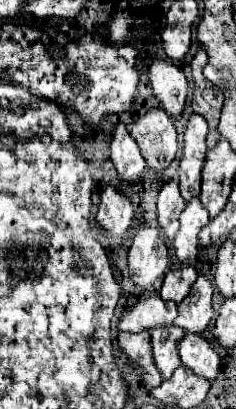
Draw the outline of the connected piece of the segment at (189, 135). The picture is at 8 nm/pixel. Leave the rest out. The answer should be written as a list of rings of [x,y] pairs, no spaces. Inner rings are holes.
[[[192,113],[188,119],[188,129],[184,133],[184,149],[178,169],[180,191],[186,201],[200,193],[200,171],[206,157],[206,135],[208,135],[206,119],[202,119],[202,115],[198,113]]]

